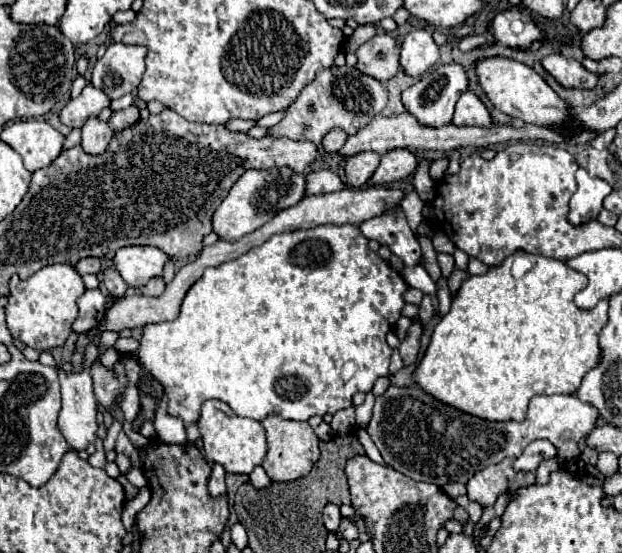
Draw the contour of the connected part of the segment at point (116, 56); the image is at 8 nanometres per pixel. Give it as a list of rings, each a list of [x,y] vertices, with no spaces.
[[[111,43],[105,55],[95,63],[91,83],[105,91],[109,99],[135,93],[145,73],[145,55],[147,49],[141,45]]]

